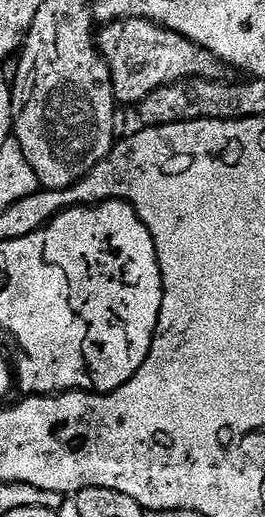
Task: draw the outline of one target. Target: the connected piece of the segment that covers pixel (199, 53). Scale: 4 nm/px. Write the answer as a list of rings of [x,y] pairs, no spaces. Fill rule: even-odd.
[[[125,19],[124,21],[106,22],[107,45],[100,44],[100,55],[106,59],[107,70],[111,73],[111,86],[115,89],[116,98],[123,99],[126,93],[139,89],[138,96],[145,98],[153,91],[157,91],[162,85],[172,85],[174,81],[184,81],[190,77],[204,77],[210,81],[223,81],[228,66],[223,64],[222,59],[214,57],[205,47],[193,43],[188,37],[182,37],[180,33],[174,33],[172,29],[164,29],[162,25],[154,25],[145,19]]]

